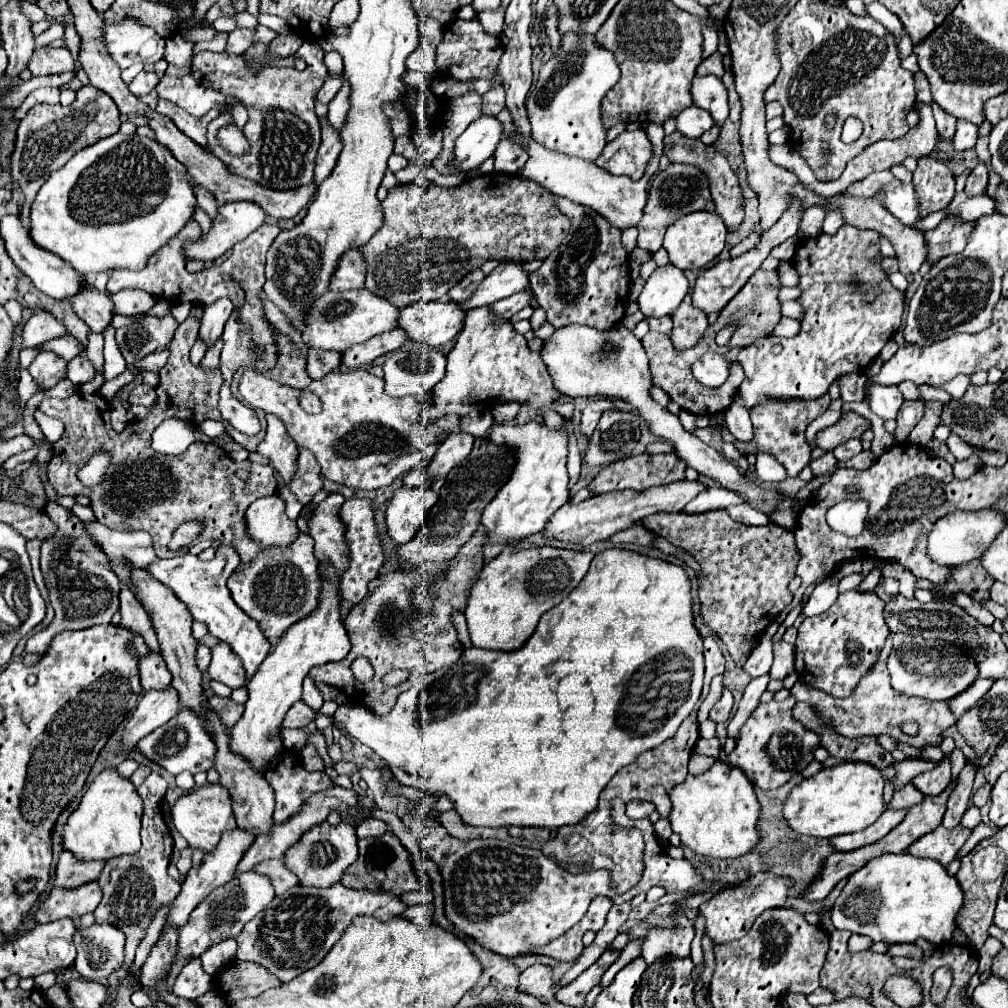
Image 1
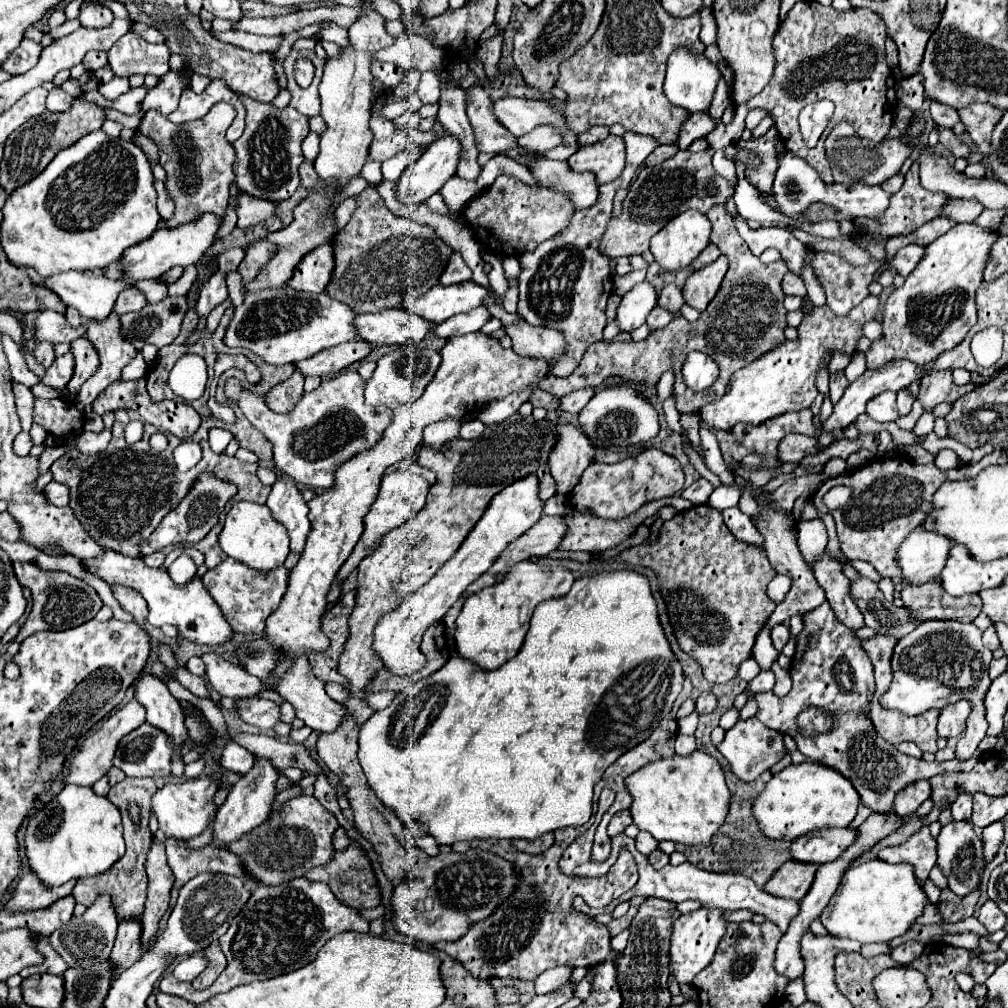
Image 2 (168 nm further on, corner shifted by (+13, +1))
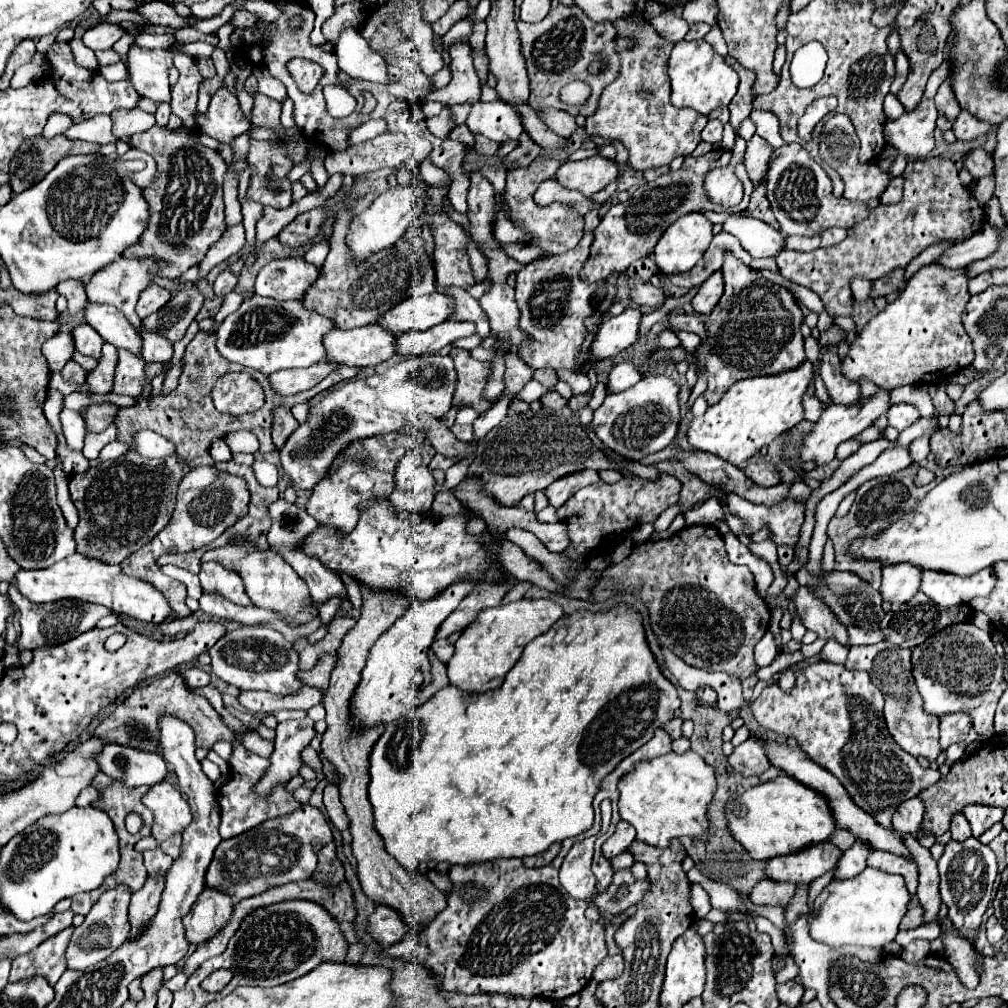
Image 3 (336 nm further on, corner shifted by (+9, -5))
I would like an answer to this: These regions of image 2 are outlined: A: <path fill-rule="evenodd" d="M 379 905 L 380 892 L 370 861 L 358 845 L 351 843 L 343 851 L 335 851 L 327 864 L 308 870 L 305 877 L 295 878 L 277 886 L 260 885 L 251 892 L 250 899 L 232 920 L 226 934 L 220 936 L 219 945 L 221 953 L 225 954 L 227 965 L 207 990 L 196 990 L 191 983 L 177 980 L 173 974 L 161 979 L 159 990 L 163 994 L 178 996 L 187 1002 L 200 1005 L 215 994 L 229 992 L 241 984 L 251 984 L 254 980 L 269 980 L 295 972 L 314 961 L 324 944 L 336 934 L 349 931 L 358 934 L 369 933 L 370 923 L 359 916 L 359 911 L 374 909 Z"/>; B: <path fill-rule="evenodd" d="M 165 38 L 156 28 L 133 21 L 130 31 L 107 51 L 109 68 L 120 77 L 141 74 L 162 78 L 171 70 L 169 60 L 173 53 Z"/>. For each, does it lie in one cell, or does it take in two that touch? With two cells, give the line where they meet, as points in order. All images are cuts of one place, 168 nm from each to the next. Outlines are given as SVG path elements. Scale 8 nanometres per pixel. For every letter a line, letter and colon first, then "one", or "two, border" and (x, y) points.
A: two, border (304, 877), (323, 882), (339, 901), (358, 911)
B: two, border (130, 31), (134, 31), (149, 42), (164, 43)

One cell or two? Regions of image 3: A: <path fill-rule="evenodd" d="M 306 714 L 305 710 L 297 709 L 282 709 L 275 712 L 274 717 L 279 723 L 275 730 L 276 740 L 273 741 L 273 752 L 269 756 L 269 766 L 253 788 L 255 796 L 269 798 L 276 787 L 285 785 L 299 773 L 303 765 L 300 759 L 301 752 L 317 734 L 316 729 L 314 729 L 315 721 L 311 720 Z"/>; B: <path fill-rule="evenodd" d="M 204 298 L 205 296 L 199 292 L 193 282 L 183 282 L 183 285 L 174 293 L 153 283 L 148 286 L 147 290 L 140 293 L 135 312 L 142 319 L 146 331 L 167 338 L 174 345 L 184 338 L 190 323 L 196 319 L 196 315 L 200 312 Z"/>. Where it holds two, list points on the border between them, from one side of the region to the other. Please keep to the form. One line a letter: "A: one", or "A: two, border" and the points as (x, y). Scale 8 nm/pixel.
A: two, border (306, 716), (288, 718), (279, 723)
B: two, border (173, 293), (168, 301), (142, 319)

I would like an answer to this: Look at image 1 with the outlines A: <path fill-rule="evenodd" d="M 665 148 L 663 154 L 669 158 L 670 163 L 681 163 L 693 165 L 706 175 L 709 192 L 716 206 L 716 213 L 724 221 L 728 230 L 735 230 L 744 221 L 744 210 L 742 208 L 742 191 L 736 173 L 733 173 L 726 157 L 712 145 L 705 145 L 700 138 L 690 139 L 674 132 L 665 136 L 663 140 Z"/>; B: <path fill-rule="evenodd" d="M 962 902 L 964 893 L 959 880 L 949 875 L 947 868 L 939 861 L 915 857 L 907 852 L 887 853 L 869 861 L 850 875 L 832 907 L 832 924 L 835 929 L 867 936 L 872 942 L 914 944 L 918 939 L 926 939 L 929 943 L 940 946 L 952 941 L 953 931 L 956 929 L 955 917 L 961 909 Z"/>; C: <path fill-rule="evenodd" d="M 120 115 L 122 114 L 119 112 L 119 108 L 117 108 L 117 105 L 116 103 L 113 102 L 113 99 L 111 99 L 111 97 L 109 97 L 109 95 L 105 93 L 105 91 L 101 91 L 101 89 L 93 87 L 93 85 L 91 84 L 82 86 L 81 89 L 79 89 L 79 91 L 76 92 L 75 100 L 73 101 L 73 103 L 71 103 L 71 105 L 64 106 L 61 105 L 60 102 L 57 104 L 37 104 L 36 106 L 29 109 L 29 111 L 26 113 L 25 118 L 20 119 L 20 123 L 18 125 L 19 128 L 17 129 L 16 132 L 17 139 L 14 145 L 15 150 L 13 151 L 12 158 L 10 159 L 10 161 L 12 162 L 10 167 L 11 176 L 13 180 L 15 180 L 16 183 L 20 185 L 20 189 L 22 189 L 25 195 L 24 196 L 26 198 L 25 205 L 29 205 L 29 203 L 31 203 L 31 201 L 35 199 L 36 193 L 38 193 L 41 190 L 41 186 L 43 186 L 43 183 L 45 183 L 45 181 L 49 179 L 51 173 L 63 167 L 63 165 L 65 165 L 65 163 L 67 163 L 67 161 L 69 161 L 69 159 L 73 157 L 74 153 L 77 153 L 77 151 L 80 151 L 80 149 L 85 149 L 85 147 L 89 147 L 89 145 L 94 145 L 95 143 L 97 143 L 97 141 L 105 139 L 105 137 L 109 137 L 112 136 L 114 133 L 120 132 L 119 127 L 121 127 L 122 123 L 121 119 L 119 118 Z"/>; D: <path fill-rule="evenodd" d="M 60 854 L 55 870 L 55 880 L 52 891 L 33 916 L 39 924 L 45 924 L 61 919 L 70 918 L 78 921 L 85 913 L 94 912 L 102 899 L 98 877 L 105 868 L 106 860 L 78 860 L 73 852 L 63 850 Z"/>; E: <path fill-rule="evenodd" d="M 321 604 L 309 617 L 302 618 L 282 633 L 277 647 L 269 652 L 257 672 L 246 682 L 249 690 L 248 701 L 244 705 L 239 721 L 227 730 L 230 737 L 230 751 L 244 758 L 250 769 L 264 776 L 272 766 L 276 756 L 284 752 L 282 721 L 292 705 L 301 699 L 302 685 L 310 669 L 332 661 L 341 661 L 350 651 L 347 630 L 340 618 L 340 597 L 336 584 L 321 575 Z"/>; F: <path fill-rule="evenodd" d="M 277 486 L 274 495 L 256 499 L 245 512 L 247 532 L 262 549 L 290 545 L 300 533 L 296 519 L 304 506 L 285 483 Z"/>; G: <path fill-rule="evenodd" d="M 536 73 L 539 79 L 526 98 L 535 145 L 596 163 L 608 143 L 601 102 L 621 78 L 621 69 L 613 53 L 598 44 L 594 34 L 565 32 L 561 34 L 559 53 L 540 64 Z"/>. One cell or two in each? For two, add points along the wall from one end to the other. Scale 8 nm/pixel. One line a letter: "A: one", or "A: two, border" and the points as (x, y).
A: one
B: one
C: one
D: two, border (97, 881), (90, 880), (75, 887), (58, 887), (53, 885)
E: one
F: two, border (277, 491), (284, 502), (285, 513), (295, 521)
G: one

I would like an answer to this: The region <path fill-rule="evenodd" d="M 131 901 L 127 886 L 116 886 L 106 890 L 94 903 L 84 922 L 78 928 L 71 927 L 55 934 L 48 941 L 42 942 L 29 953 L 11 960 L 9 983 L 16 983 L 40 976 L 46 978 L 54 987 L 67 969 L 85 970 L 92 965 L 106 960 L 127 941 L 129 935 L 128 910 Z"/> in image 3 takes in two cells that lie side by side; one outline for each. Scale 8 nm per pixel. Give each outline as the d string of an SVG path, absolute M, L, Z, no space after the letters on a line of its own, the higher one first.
M123 885L106 890L98 898L88 915L85 916L84 922L78 928L73 927L73 934L71 934L68 944L65 946L65 965L67 965L67 969L85 970L92 965L99 964L106 960L110 954L115 953L115 950L118 950L127 941L129 935L128 910L130 901L130 889Z
M73 927L55 934L48 941L42 942L29 953L11 960L9 983L16 983L40 976L46 978L54 987L58 979L67 970L65 965L65 946L73 934Z

